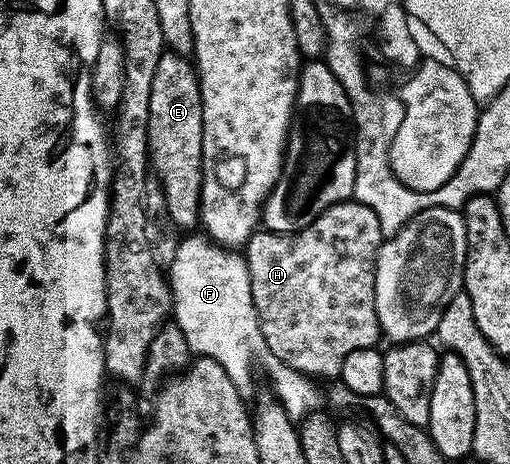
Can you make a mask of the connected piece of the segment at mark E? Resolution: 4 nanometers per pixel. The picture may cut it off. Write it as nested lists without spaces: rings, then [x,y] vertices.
[[[164,53],[150,83],[148,161],[155,181],[164,190],[168,217],[180,232],[195,231],[200,221],[203,127],[199,74],[185,55]]]

